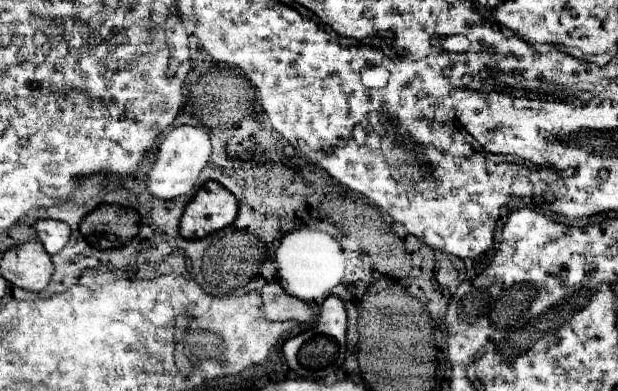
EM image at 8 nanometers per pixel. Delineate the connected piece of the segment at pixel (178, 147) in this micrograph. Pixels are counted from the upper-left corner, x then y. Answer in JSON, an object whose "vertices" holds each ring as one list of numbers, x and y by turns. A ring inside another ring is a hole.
{"vertices":[[193,125,173,127,161,141,155,153,155,161,147,173,147,179,145,179,147,193,157,199,175,199,179,195,191,193,193,183,197,181,201,169,209,161,209,155,211,155,211,141,209,141,207,129,193,127]]}

